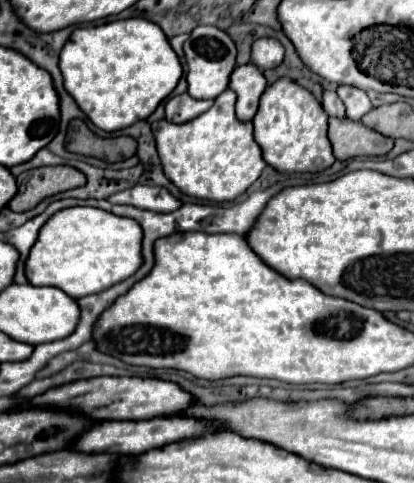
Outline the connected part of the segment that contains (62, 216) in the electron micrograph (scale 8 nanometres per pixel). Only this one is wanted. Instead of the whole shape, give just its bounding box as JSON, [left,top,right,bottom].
[26,208,142,298]

